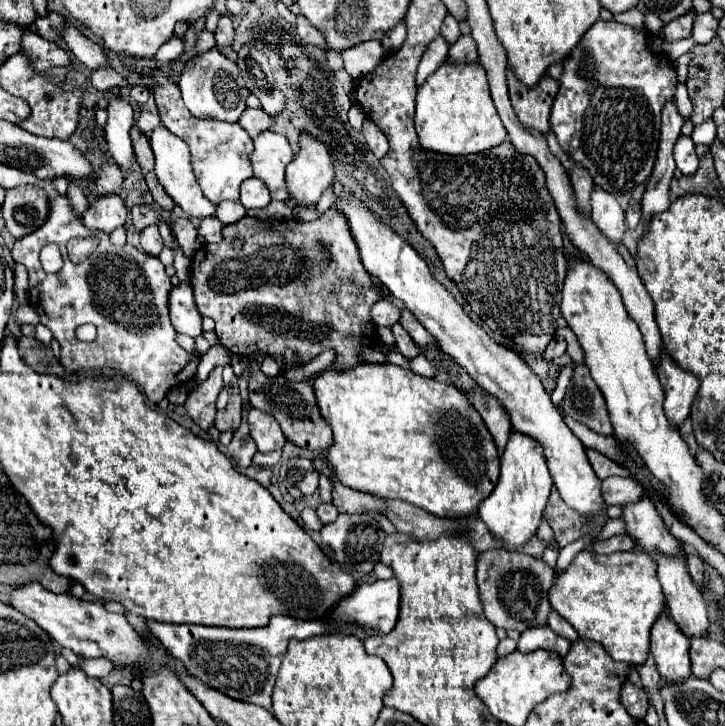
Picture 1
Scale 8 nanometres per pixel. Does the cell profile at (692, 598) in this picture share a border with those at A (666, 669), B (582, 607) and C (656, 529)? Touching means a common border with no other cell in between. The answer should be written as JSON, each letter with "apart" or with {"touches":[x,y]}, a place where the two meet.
{"A":{"touches":[677,625]},"B":{"touches":[659,580]},"C":{"touches":[666,555]}}

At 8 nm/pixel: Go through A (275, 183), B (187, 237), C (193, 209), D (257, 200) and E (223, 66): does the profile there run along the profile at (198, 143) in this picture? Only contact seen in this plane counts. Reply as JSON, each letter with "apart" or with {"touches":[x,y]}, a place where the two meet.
{"A":{"touches":[250,159]},"B":"apart","C":{"touches":[191,164]},"D":{"touches":[241,184]},"E":{"touches":[196,116]}}

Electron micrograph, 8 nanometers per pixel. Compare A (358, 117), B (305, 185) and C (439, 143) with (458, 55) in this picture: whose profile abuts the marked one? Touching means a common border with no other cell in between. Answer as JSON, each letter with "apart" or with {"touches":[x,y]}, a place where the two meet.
{"A":"apart","B":"apart","C":{"touches":[460,63]}}

